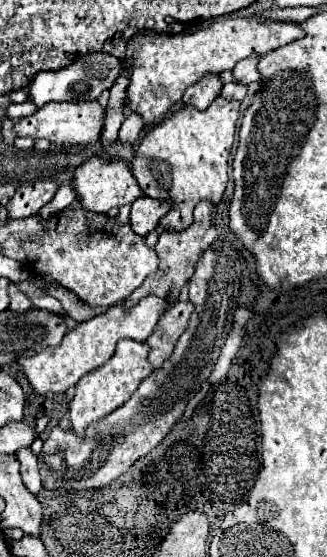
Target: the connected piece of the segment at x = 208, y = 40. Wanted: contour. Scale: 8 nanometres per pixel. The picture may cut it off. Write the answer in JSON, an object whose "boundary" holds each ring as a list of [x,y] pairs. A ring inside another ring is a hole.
{"boundary":[[[223,19],[213,25],[189,33],[189,35],[157,35],[147,33],[145,43],[133,43],[133,65],[131,81],[127,87],[127,101],[123,111],[133,111],[143,117],[145,129],[155,127],[173,105],[181,101],[185,87],[203,79],[203,75],[219,75],[231,71],[235,63],[247,57],[263,57],[295,39],[305,35],[297,23],[263,21],[263,19]]]}

